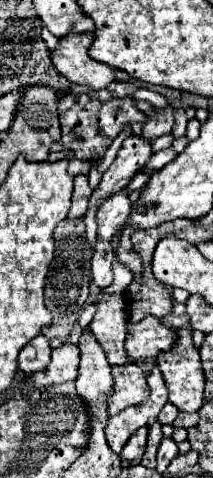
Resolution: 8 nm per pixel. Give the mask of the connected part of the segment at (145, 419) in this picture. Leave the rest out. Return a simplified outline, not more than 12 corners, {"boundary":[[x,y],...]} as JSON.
{"boundary":[[154,364],[150,398],[110,416],[108,446],[118,454],[138,428],[152,424],[168,402]]}

